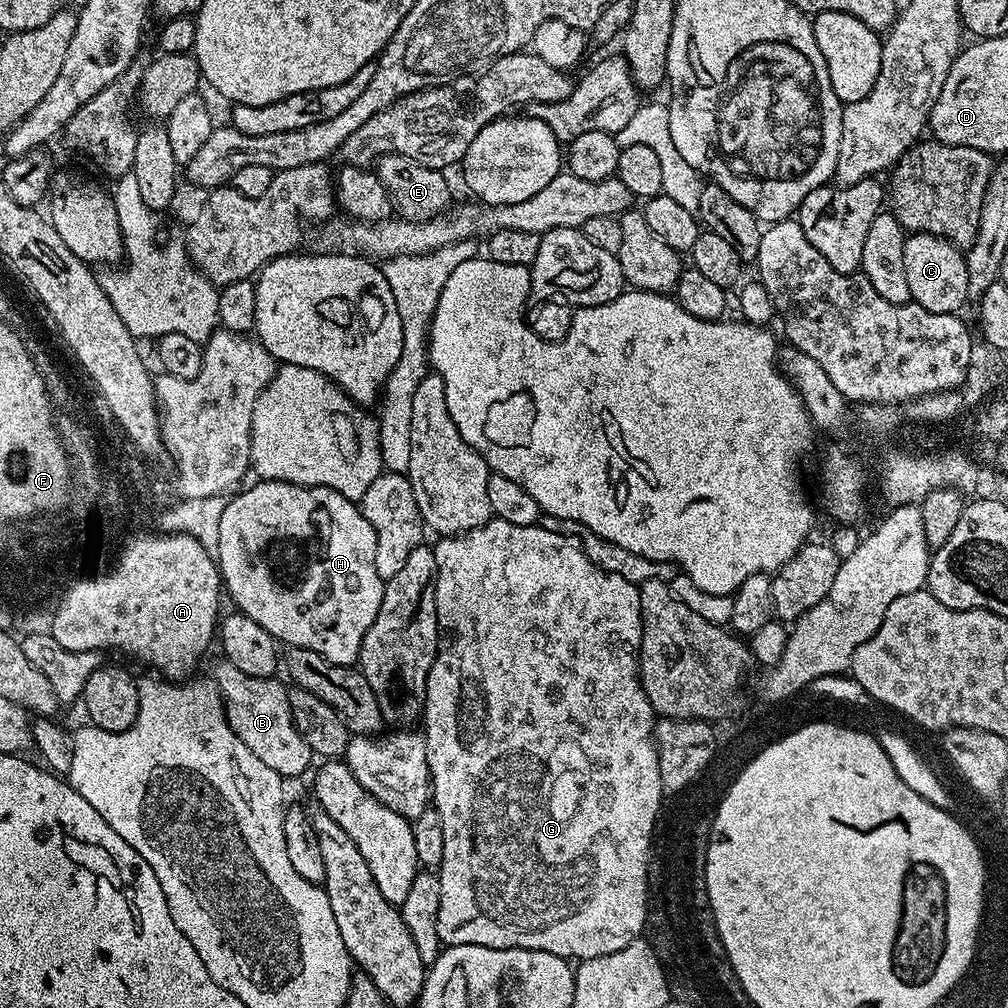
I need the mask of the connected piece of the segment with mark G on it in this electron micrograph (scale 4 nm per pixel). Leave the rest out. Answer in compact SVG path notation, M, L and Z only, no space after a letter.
M495 518L487 520L482 526L465 532L459 536L437 539L432 553L436 563L436 620L440 623L440 631L446 637L442 647L436 653L436 661L426 682L426 698L422 717L422 735L426 742L426 758L428 773L432 776L430 793L431 807L435 808L442 822L442 862L438 869L442 886L442 902L438 906L438 938L441 945L473 944L487 948L529 948L534 951L548 951L550 954L571 958L573 961L599 958L606 954L614 954L632 940L637 939L645 931L648 918L649 882L648 862L653 855L654 833L657 831L656 815L660 812L660 796L665 795L660 777L660 763L656 753L656 741L653 739L656 721L650 702L640 685L640 643L642 642L642 610L640 609L640 589L635 584L626 582L618 574L610 574L602 570L581 550L579 543L552 528L544 528L540 524L530 526L514 526L514 522L502 522Z

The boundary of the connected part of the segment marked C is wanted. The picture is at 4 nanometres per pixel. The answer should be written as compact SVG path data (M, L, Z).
M927 232L913 233L904 242L905 251L905 275L906 282L909 283L911 301L922 306L923 309L931 313L954 314L961 311L964 302L969 299L969 275L966 274L966 264L963 253L953 247L948 240L940 236L930 235Z

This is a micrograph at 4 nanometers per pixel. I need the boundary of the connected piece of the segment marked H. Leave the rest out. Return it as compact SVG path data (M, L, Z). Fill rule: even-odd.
M260 480L249 486L245 492L237 491L236 497L229 499L222 511L222 520L218 529L218 548L214 555L218 561L220 578L223 587L232 595L232 600L237 609L244 615L254 618L262 630L272 635L273 640L288 648L305 648L314 650L314 654L322 654L335 664L355 665L360 659L362 638L366 638L366 630L378 618L378 606L382 606L384 581L378 578L378 570L374 570L374 526L366 522L364 513L360 511L357 501L348 500L329 488L307 488L301 484L291 484L281 480Z

